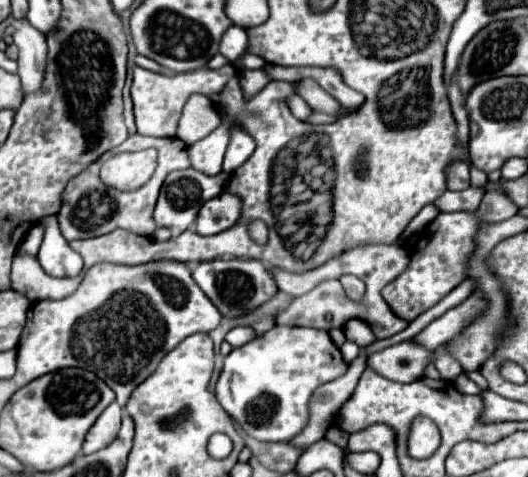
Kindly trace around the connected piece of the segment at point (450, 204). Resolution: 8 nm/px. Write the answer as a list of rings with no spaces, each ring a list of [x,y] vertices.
[[[470,166],[470,188],[464,192],[444,192],[434,204],[442,212],[476,212],[480,206],[480,198],[484,198],[484,184],[488,182],[486,174],[476,166]]]

